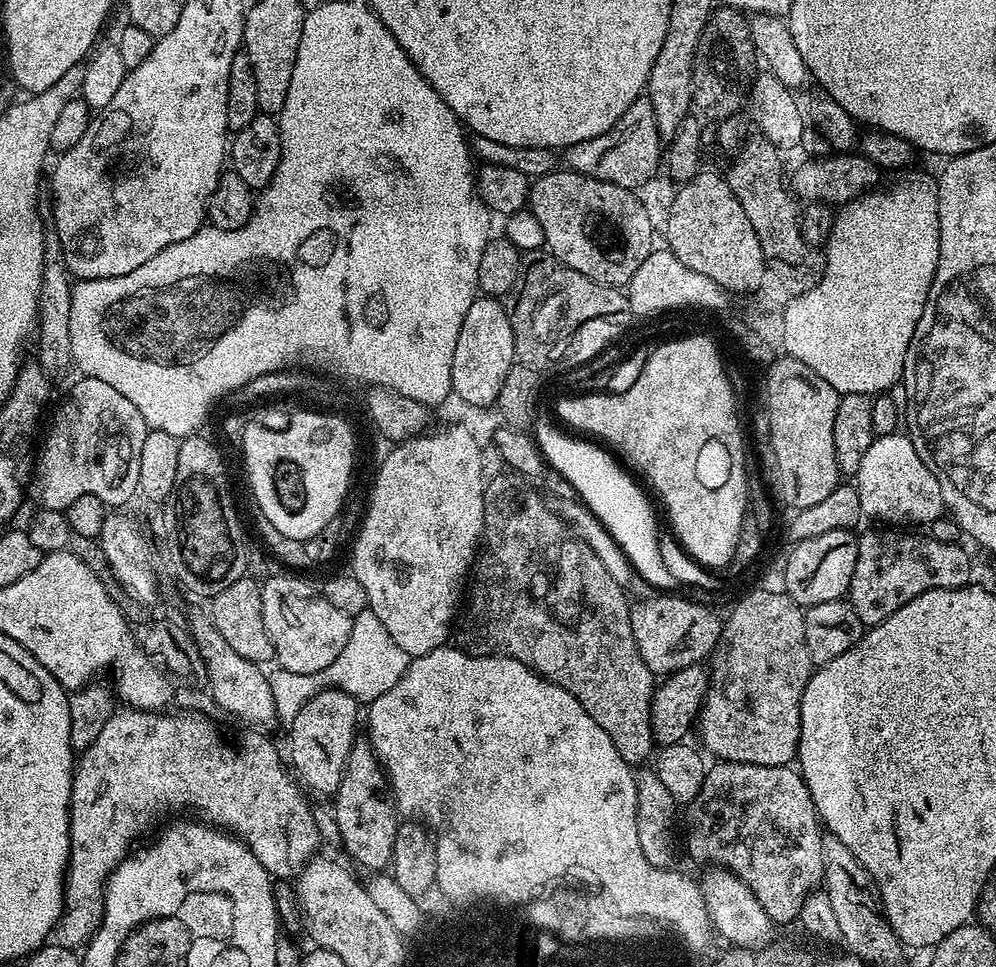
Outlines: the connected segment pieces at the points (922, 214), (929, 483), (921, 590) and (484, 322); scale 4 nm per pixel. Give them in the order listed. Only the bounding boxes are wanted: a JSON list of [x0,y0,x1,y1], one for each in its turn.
[[784,171,940,396],[854,433,945,526],[847,530,972,626],[450,295,517,408]]

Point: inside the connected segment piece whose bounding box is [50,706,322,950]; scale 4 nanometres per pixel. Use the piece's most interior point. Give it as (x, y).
(141, 765)

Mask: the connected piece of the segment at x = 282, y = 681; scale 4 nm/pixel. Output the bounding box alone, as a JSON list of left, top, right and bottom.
[268,611,410,726]

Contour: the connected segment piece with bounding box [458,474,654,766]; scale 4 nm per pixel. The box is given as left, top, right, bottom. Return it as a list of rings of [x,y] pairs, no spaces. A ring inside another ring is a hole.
[[[504,475],[508,476],[496,476],[493,480],[491,477],[484,485],[482,551],[474,564],[474,579],[458,624],[458,647],[471,656],[509,656],[550,683],[562,686],[610,734],[610,742],[614,742],[626,763],[639,766],[654,752],[650,726],[654,673],[642,662],[638,642],[634,642],[630,600],[624,597],[626,588],[614,582],[590,546],[573,535],[557,509],[540,497],[532,485],[535,483],[523,476]]]

